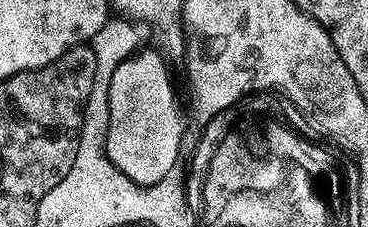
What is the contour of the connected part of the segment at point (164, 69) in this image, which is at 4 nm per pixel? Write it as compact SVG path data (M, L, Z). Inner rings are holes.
M137 50L122 61L110 77L106 153L117 170L139 187L152 187L169 178L184 139L184 115L176 100L176 87L168 63L156 51Z

